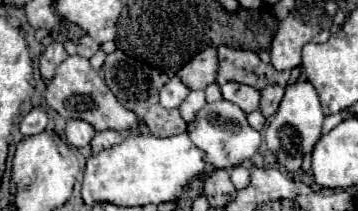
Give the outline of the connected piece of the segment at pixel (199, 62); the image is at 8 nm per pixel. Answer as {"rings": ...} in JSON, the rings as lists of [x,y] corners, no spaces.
{"rings":[[[205,48],[191,62],[187,62],[177,76],[191,90],[203,90],[215,82],[217,76],[217,52],[215,48]]]}

